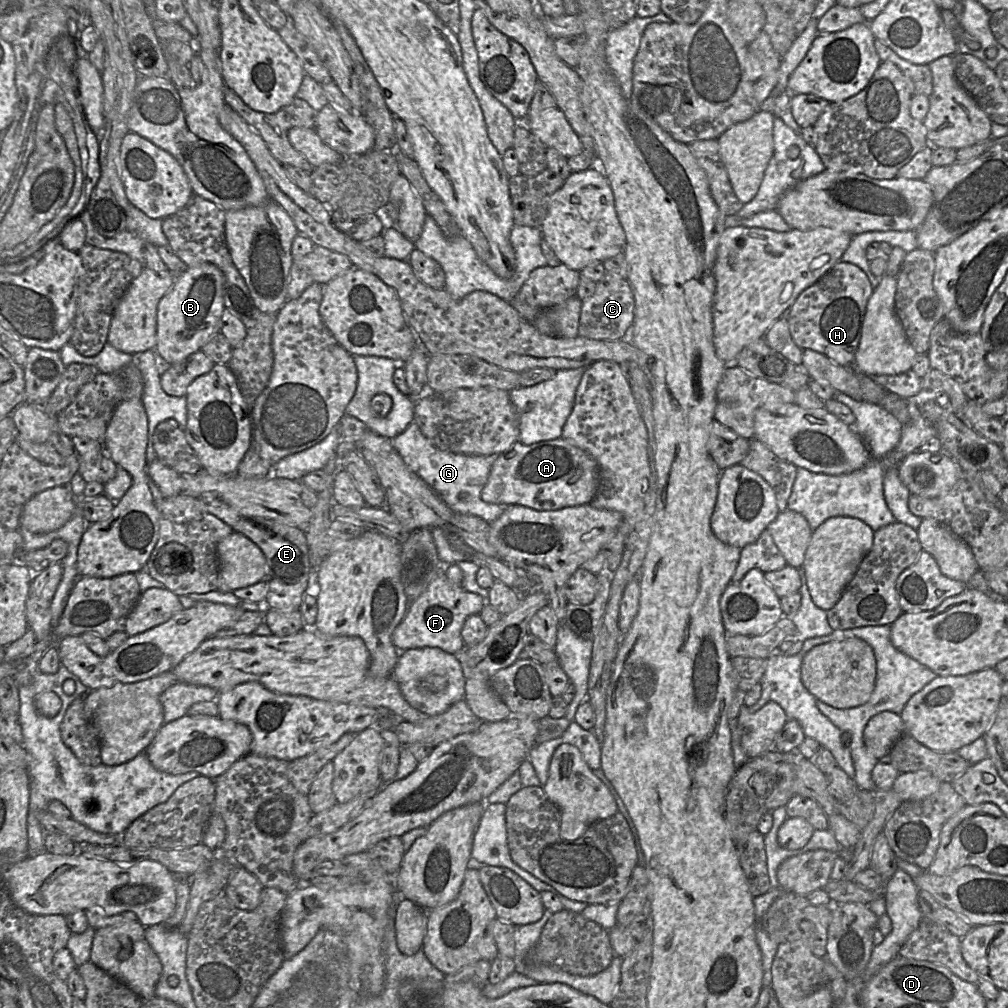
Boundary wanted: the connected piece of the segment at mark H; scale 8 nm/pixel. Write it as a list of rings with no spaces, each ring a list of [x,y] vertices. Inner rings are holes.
[[[848,262],[836,263],[816,283],[803,290],[790,307],[787,322],[793,342],[802,350],[819,352],[838,365],[852,365],[866,306],[874,290],[861,268]]]

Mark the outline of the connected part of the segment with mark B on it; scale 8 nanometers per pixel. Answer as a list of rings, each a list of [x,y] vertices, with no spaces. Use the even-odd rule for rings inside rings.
[[[204,262],[176,276],[172,288],[157,306],[157,343],[154,351],[174,365],[199,350],[216,334],[220,333],[222,314],[225,310],[225,276],[214,264]]]

